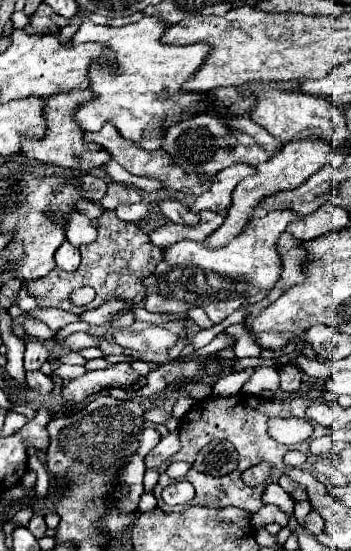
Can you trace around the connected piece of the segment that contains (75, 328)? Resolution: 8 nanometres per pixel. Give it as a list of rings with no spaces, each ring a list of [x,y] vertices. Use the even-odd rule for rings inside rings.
[[[79,321],[75,323],[70,323],[64,328],[60,329],[56,332],[54,340],[58,340],[59,338],[66,337],[74,332],[83,331],[88,332],[90,329],[90,325],[84,321]]]

